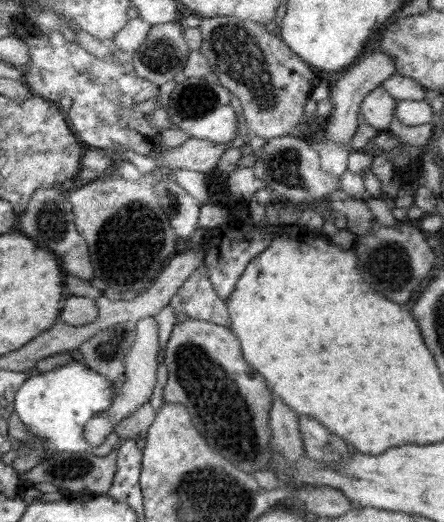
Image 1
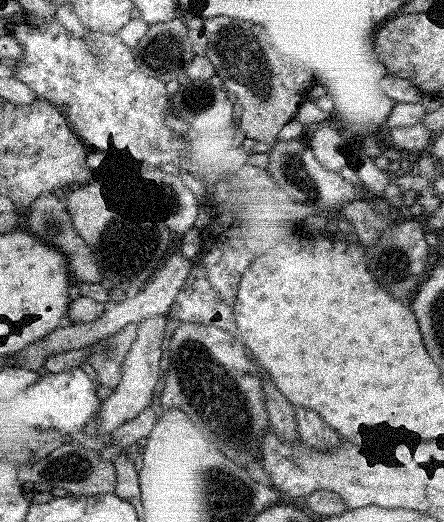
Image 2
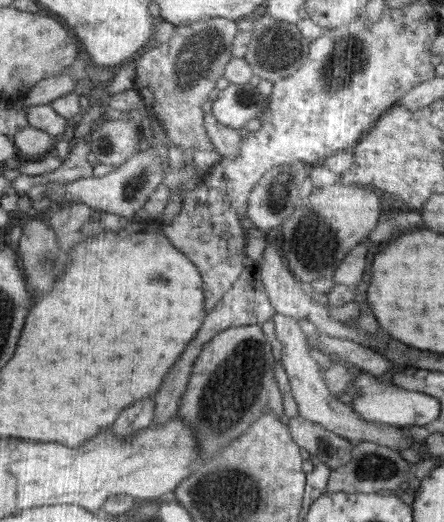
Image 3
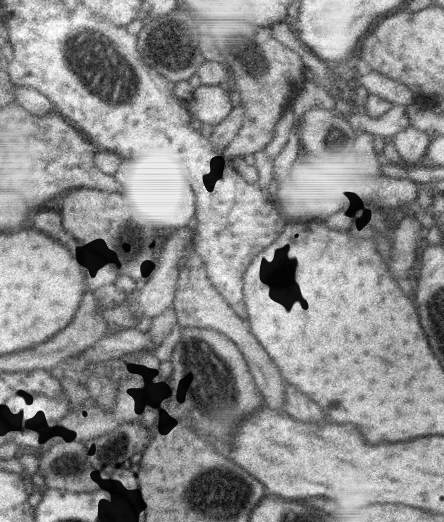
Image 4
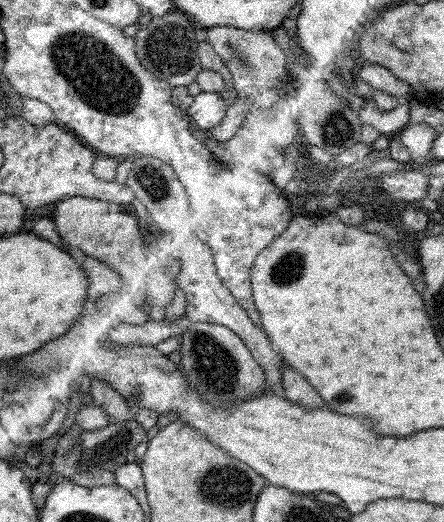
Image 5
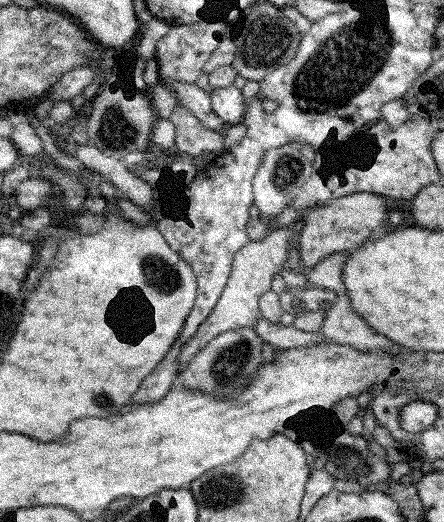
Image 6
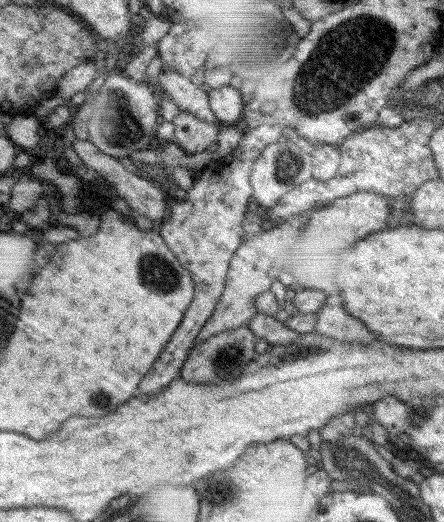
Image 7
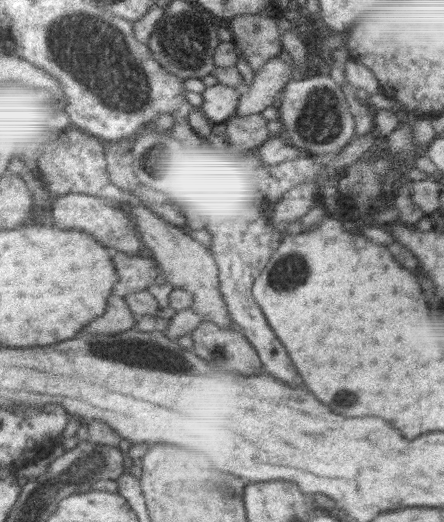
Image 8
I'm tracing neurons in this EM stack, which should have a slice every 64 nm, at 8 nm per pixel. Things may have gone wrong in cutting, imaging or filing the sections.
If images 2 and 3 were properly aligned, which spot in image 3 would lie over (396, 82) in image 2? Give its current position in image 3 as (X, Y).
(47, 82)

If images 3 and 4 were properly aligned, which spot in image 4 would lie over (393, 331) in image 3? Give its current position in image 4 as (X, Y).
(50, 331)

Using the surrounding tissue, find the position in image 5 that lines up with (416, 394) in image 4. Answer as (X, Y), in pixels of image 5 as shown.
(421, 388)

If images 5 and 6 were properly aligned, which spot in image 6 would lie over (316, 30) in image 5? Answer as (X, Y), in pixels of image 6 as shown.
(123, 23)

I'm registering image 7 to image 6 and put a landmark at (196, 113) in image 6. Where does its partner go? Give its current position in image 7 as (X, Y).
(196, 113)

